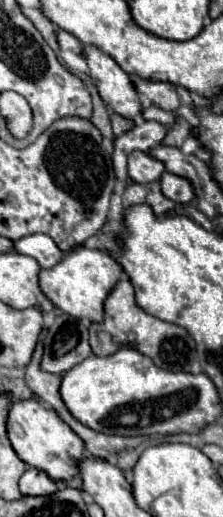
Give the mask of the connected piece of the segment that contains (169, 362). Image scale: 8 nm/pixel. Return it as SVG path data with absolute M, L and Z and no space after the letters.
M120 277L104 303L104 319L90 325L90 347L96 355L112 355L122 347L134 347L146 357L152 357L156 365L172 371L190 371L190 363L196 357L194 341L190 333L174 323L162 321L150 313L144 313L134 301L134 289L128 277Z

